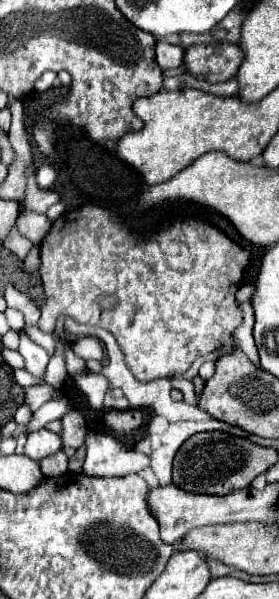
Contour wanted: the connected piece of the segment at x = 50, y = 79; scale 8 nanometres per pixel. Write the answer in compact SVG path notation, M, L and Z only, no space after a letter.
M43 72L43 74L35 80L33 88L35 88L37 92L45 92L45 90L49 90L49 88L53 86L55 78L57 78L57 74L55 74L55 72Z

